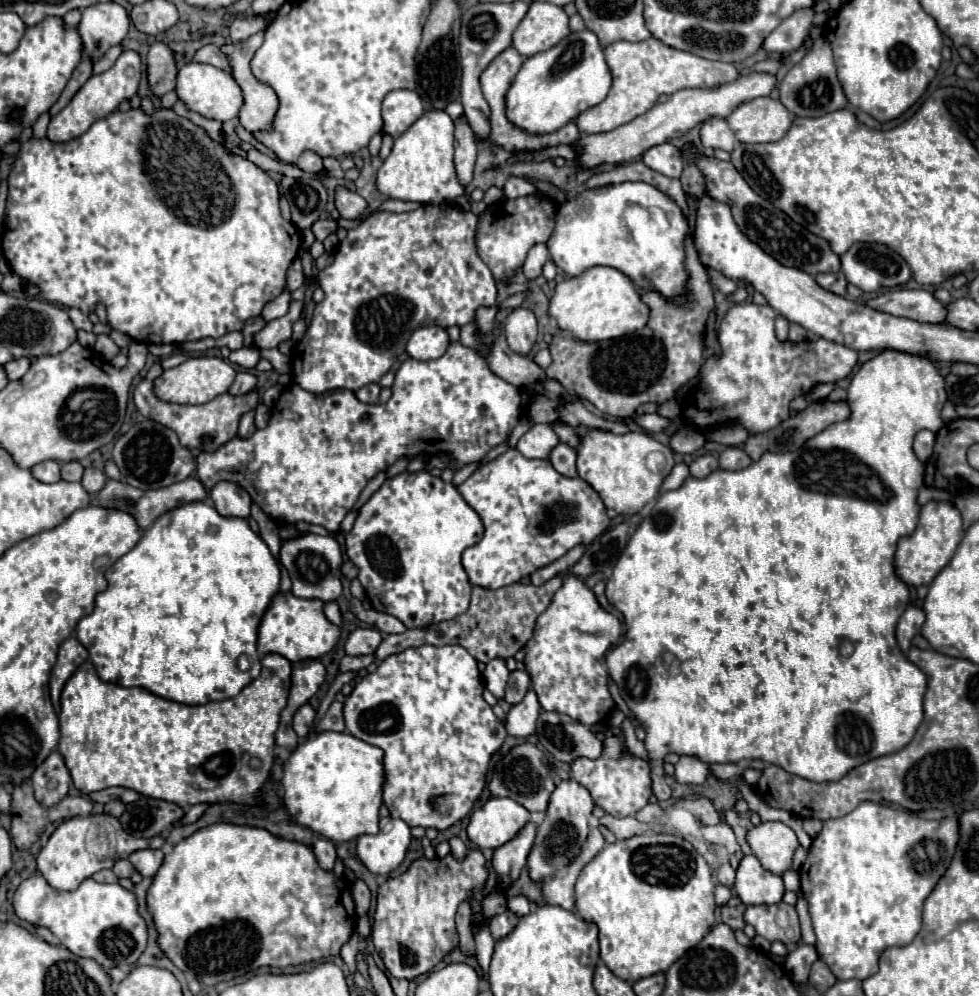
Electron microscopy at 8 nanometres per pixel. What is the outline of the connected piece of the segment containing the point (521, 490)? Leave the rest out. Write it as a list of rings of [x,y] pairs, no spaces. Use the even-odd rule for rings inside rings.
[[[516,448],[478,468],[458,486],[462,498],[484,522],[484,538],[466,548],[462,566],[474,586],[502,588],[520,582],[534,570],[548,566],[574,546],[588,546],[610,526],[610,518],[598,492],[582,478],[566,478],[548,460],[524,458]],[[570,504],[570,520],[564,510]]]

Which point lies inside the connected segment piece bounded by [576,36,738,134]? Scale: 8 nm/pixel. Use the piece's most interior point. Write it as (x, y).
(643, 71)

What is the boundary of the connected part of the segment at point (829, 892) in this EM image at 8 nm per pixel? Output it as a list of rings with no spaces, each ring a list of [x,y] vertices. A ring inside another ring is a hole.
[[[862,802],[850,814],[824,822],[802,864],[800,882],[818,938],[818,958],[838,980],[864,980],[876,974],[880,954],[886,948],[906,946],[914,940],[922,926],[922,904],[950,866],[958,836],[958,814],[948,814],[942,820],[922,820],[904,810],[874,802]]]

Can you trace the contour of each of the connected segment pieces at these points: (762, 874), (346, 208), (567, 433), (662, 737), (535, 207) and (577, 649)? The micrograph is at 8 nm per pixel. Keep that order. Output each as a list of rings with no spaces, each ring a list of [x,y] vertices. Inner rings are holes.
[[[744,856],[736,872],[736,894],[746,906],[778,904],[784,896],[784,882],[780,876],[762,868],[756,856]]]
[[[344,186],[336,188],[336,208],[342,218],[360,218],[362,214],[366,214],[366,206],[368,204],[360,194]]]
[[[554,422],[552,428],[554,428],[554,432],[558,434],[560,442],[564,442],[564,444],[568,444],[568,446],[572,446],[572,448],[578,448],[580,436],[578,436],[578,432],[576,432],[574,426],[570,426],[570,424],[566,424],[566,422]]]
[[[884,350],[866,364],[862,364],[860,370],[854,374],[848,386],[846,402],[850,406],[850,418],[846,422],[828,426],[826,430],[810,438],[796,452],[768,452],[744,470],[716,470],[702,480],[688,476],[678,490],[662,492],[658,496],[660,500],[656,500],[648,518],[644,520],[644,530],[640,522],[640,526],[630,536],[624,554],[618,558],[614,566],[614,572],[606,584],[606,598],[624,614],[626,636],[620,646],[608,652],[606,666],[610,676],[618,684],[620,694],[628,704],[630,712],[636,716],[636,720],[642,724],[646,732],[644,744],[648,750],[648,764],[652,772],[652,792],[658,800],[668,800],[672,796],[663,769],[664,756],[670,752],[678,756],[696,756],[706,764],[726,764],[744,758],[766,760],[810,782],[826,782],[844,778],[848,770],[868,762],[870,758],[886,756],[904,748],[912,740],[922,722],[922,698],[926,692],[928,678],[916,664],[912,664],[906,658],[904,652],[900,652],[894,636],[896,622],[910,600],[908,584],[902,582],[894,570],[894,554],[896,542],[902,536],[912,534],[918,522],[918,490],[924,486],[924,464],[916,458],[912,442],[916,432],[920,430],[940,430],[940,410],[946,402],[944,378],[938,374],[934,362],[928,358]]]
[[[530,194],[516,200],[502,200],[500,204],[488,206],[478,216],[478,230],[476,230],[476,248],[482,258],[482,262],[490,268],[496,280],[508,282],[514,278],[516,270],[524,264],[528,250],[534,244],[548,242],[550,234],[554,230],[554,218],[552,218],[552,202],[542,194]]]
[[[566,572],[562,586],[556,590],[550,606],[538,616],[534,634],[524,646],[524,666],[542,710],[566,714],[584,726],[606,718],[614,710],[614,700],[608,692],[608,672],[600,658],[620,640],[620,634],[620,620],[598,604],[584,580]]]

